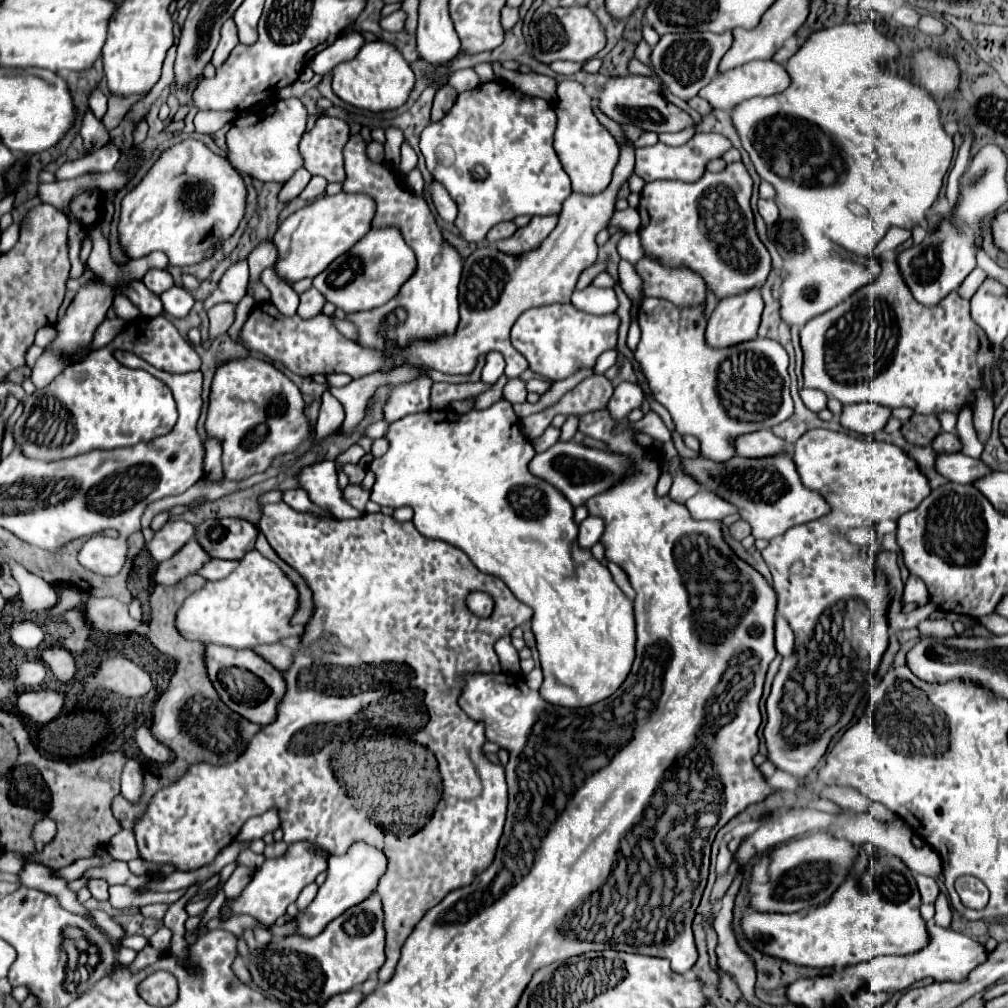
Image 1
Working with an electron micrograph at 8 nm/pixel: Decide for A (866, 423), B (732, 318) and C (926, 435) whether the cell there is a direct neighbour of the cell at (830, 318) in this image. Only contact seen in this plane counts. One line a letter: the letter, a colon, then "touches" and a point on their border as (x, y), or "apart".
A: touches (869, 402)
B: apart
C: touches (925, 414)

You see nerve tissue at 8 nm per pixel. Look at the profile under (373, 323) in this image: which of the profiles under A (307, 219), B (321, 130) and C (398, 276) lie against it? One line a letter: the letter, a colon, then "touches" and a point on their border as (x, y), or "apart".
A: touches (369, 196)
B: touches (343, 159)
C: touches (406, 280)

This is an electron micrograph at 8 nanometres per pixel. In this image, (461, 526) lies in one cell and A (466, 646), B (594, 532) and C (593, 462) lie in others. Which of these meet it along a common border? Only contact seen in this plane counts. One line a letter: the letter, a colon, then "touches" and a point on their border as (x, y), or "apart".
A: touches (476, 567)
B: touches (578, 542)
C: touches (548, 482)

